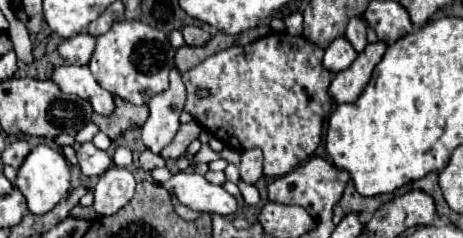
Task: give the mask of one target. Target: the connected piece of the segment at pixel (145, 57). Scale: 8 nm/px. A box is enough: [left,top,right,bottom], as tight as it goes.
[88,21,174,105]

